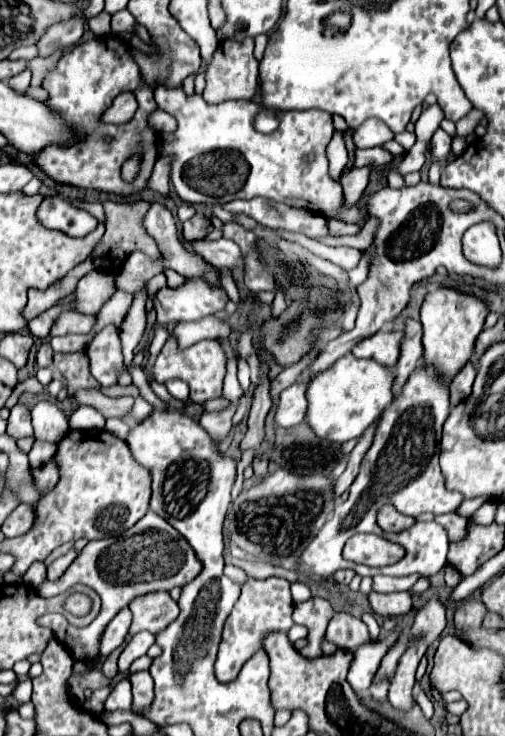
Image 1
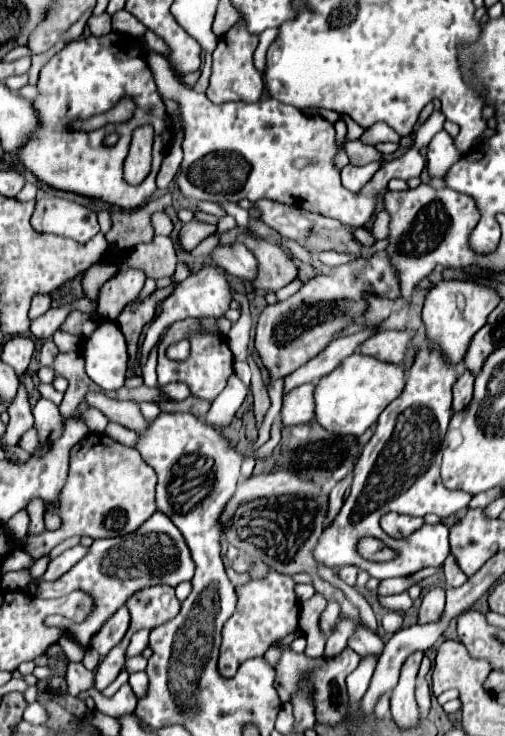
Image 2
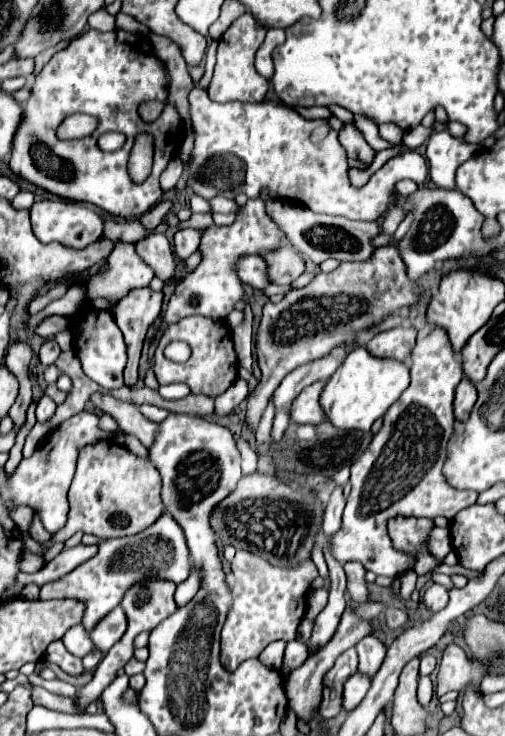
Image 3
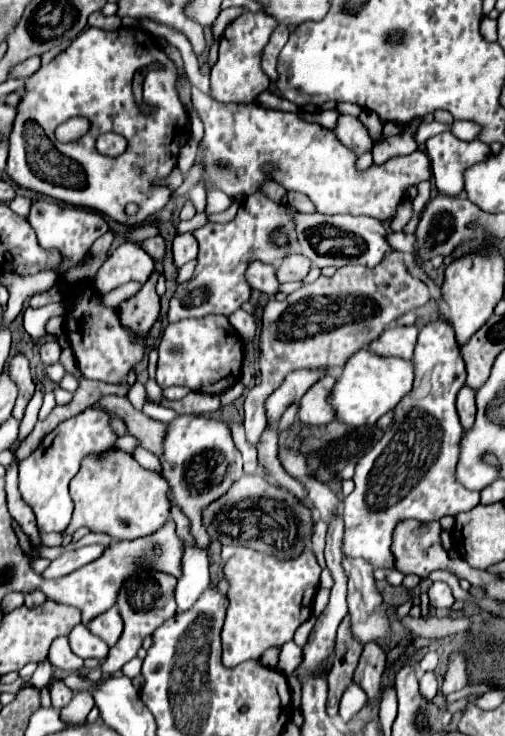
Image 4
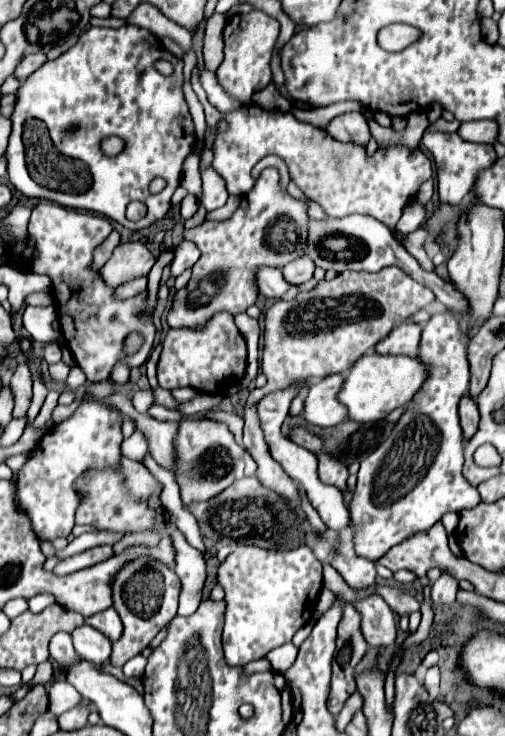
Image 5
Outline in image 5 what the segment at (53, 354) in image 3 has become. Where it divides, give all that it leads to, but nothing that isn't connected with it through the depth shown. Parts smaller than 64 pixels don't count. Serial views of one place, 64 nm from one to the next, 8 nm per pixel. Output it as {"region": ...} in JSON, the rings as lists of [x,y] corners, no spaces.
{"region":[[[50,342],[50,344],[46,344],[46,348],[44,348],[44,360],[46,360],[48,364],[54,364],[54,362],[62,360],[60,344],[56,344],[56,342]]]}

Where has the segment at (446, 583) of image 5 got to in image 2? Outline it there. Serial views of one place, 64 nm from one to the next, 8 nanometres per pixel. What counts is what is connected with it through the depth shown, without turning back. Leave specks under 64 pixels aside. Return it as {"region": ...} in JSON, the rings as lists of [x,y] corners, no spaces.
{"region":[[[430,588],[430,590],[426,592],[426,596],[422,598],[418,622],[438,620],[438,618],[440,618],[440,612],[444,610],[444,602],[446,602],[444,588]]]}

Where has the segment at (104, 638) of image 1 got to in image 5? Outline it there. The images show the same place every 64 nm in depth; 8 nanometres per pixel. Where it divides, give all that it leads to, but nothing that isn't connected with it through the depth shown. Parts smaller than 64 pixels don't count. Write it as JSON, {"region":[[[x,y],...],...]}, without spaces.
{"region":[[[108,608],[104,612],[88,616],[86,624],[92,626],[92,628],[96,628],[96,630],[100,630],[112,642],[122,636],[122,622],[120,622],[120,616],[118,616],[118,612],[114,608]]]}

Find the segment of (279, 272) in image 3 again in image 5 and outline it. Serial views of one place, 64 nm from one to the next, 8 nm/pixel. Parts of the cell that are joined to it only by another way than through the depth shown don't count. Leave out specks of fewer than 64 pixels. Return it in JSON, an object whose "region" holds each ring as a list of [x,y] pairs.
{"region":[[[300,256],[300,260],[294,260],[292,264],[286,264],[282,272],[284,272],[284,278],[290,284],[302,286],[314,276],[314,270],[316,270],[316,264],[308,256]]]}

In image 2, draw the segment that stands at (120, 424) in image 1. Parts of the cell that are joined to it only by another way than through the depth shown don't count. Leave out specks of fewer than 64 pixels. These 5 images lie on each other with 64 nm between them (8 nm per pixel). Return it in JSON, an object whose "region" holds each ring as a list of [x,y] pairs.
{"region":[[[110,422],[108,424],[108,428],[106,428],[106,432],[104,432],[106,436],[110,436],[110,438],[114,438],[116,442],[120,442],[120,444],[124,444],[124,446],[132,446],[134,448],[134,444],[136,444],[136,432],[132,432],[132,430],[128,430],[128,428],[124,428],[124,426],[120,426],[120,424],[114,424],[114,422]]]}

